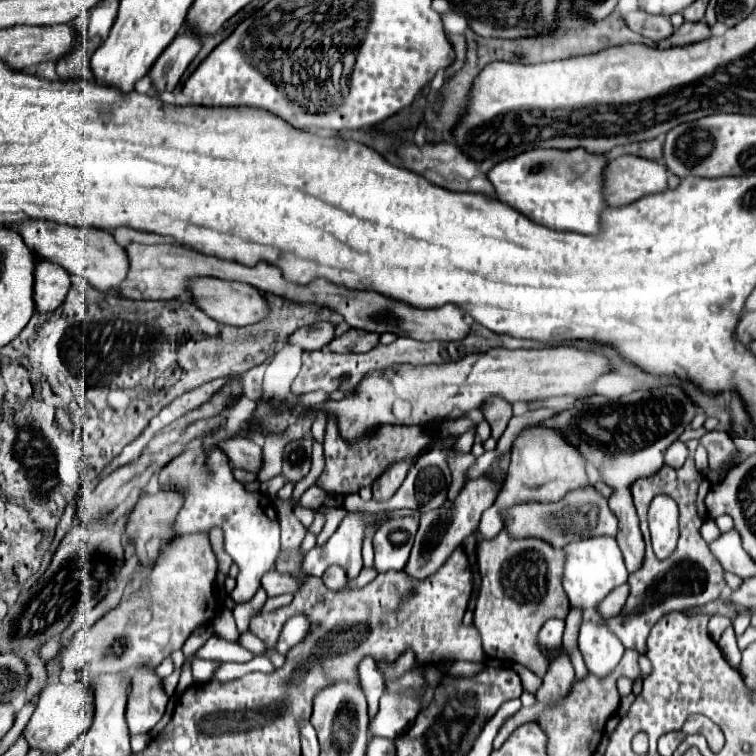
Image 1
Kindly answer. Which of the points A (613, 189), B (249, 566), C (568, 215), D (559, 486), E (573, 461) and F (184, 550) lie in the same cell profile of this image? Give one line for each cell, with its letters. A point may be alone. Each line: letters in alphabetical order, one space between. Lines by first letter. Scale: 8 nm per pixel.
A
B
C
D E
F

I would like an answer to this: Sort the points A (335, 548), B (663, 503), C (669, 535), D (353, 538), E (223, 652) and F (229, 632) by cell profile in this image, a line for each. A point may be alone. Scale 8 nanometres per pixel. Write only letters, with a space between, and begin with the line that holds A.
A D
B C
E
F

